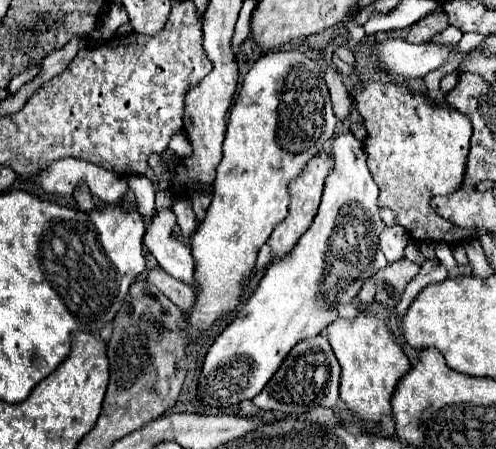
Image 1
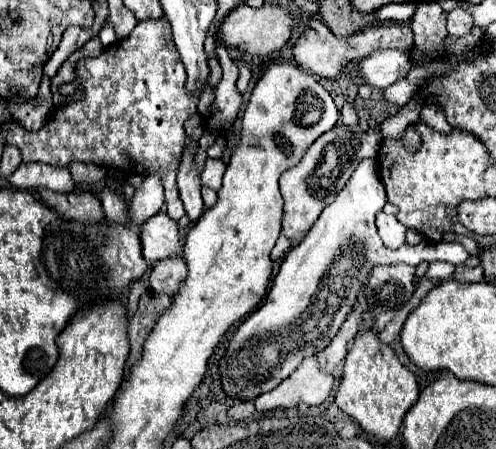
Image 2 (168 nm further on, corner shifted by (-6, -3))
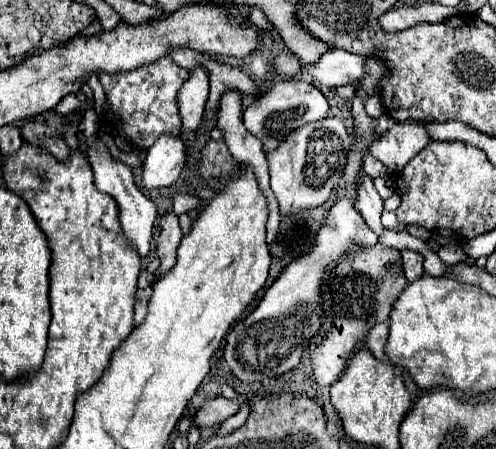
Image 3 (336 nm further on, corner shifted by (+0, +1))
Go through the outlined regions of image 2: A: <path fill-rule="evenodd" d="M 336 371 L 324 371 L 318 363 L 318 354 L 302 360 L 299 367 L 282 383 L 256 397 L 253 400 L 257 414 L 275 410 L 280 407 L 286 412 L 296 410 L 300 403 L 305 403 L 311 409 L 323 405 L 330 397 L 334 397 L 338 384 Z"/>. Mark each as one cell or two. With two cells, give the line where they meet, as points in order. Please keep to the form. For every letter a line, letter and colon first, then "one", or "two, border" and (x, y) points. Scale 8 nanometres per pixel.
A: one

